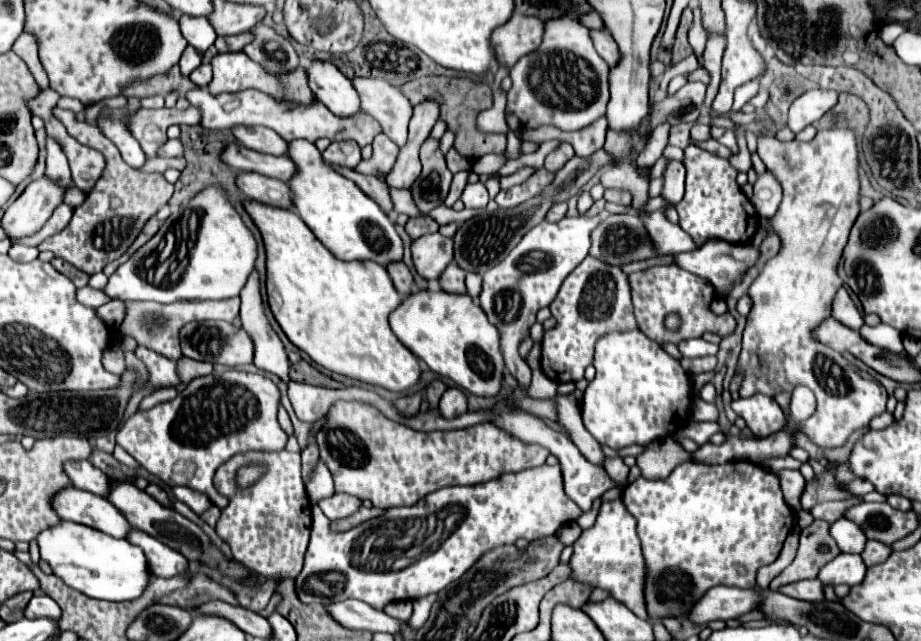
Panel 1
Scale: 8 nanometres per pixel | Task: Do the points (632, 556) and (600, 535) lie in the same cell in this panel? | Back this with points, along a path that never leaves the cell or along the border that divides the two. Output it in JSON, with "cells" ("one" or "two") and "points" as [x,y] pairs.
{"cells":"one","points":[[630,559]]}

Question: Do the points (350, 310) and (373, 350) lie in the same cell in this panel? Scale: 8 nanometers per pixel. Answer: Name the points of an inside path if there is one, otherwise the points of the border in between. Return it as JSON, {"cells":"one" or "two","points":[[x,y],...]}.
{"cells":"one","points":[[370,341]]}

